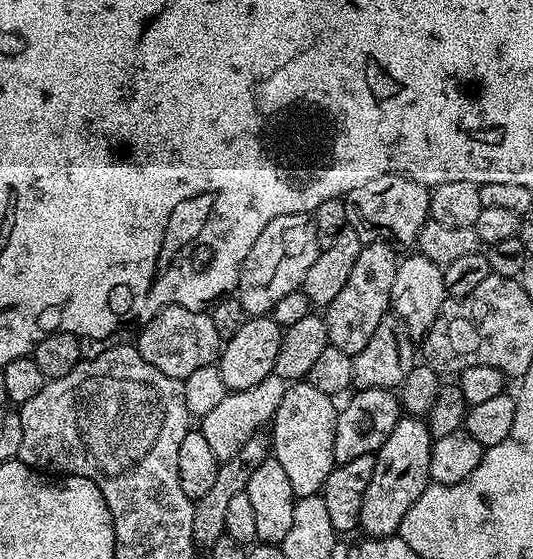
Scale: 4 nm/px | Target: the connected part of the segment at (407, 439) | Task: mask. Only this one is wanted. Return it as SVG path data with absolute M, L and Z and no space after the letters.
M400 417L397 425L393 425L393 433L385 437L385 445L374 454L373 477L369 489L365 489L365 501L361 501L359 527L364 536L384 539L398 532L413 501L417 501L431 483L429 457L432 442L431 431L422 418Z

